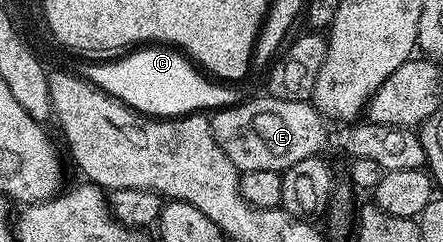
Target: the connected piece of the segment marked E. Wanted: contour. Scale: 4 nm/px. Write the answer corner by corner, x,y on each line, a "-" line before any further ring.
270,94
251,99
222,107
210,117
216,143
240,173
275,171
282,174
301,160
327,152
374,160
385,172
420,170
426,165
420,135
410,127
374,122
340,124
321,114
310,101
279,100

